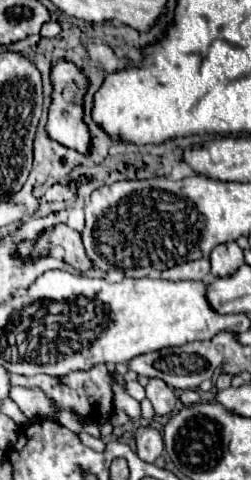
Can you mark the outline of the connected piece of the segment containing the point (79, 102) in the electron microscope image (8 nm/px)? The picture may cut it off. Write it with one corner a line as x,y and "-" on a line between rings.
57,60
55,66
51,66
51,104
49,104
49,116
47,116
47,124
45,124
45,132
53,142
59,142
71,150
77,150
83,156
91,154
91,132
89,126
83,120
83,96
89,90
89,78
81,72
81,68
77,64
73,64
71,60

